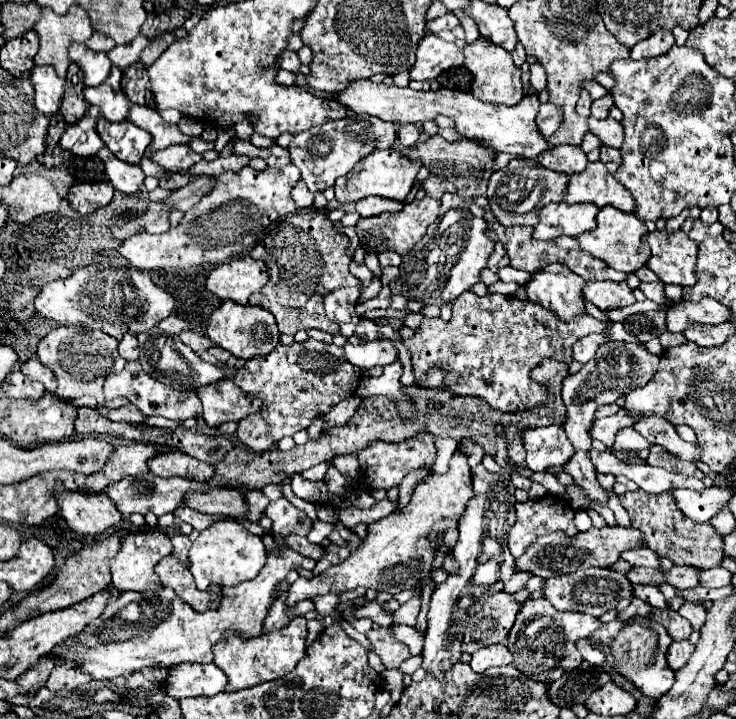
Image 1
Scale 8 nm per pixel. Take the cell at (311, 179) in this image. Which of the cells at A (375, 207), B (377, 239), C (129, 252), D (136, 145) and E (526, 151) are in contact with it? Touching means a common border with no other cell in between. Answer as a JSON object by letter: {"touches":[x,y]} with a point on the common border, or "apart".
{"A":"apart","B":"apart","C":{"touches":[298,169]},"D":"apart","E":{"touches":[391,122]}}

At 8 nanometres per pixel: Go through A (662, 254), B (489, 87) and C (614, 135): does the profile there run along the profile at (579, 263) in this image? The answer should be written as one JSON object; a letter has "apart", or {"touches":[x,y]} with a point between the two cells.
{"A":"apart","B":"apart","C":"apart"}

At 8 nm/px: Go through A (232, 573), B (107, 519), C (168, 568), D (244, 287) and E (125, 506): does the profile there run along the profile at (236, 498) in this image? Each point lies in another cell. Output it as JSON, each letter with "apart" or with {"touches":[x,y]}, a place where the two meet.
{"A":{"touches":[229,517]},"B":"apart","C":"apart","D":"apart","E":{"touches":[194,491]}}

